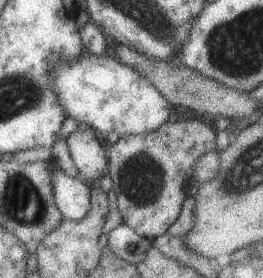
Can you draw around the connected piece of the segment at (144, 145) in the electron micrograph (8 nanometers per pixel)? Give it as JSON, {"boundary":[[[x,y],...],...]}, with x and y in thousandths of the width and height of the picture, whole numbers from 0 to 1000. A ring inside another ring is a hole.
{"boundary":[[[696,428],[688,435],[635,439],[597,471],[544,482],[464,489],[449,511],[411,522],[414,554],[414,629],[430,651],[430,683],[441,694],[445,730],[468,802],[490,806],[529,845],[586,856],[635,842],[643,817],[681,788],[696,759],[696,723],[711,716],[711,676],[719,658],[734,658],[738,597],[753,572],[787,547],[821,547],[821,478],[810,464],[757,435],[757,428]]]}

